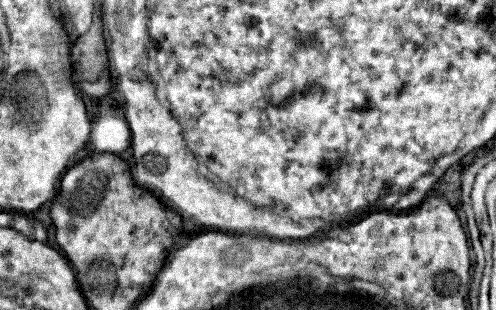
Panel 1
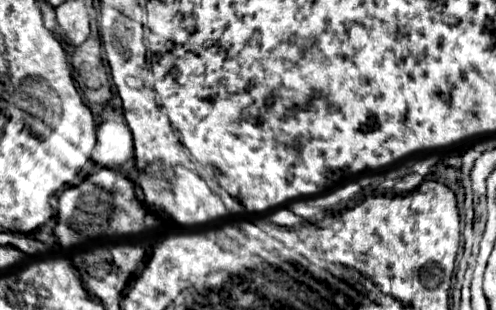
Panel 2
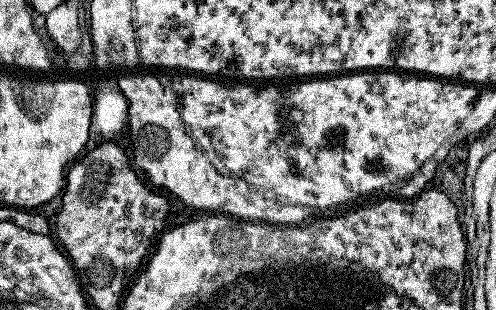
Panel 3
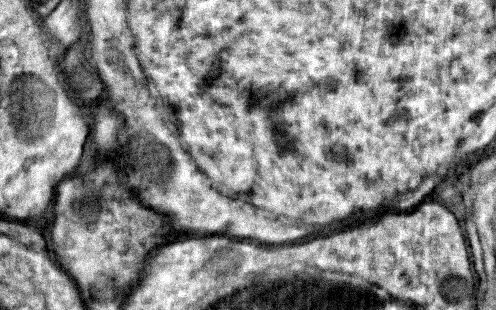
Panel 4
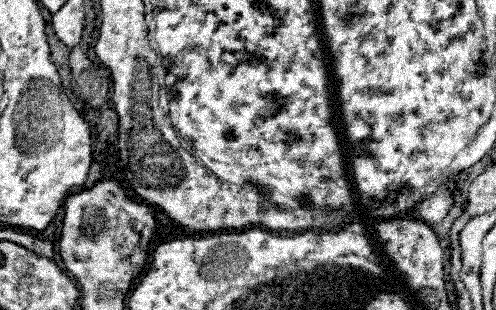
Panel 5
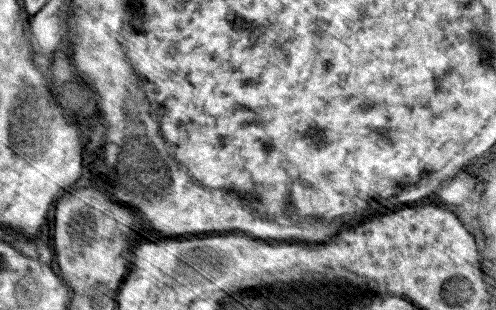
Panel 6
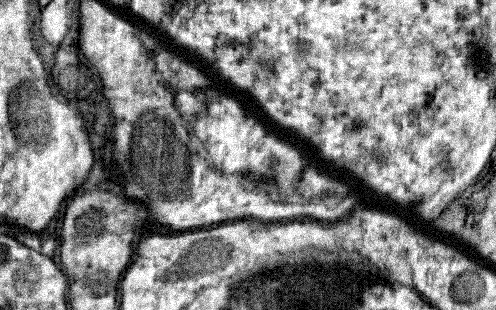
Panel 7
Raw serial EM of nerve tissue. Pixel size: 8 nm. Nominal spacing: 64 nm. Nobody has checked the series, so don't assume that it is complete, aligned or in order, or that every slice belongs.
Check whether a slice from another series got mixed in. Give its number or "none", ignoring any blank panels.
none

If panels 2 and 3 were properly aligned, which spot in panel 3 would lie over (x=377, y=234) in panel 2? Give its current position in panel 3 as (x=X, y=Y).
(x=385, y=237)

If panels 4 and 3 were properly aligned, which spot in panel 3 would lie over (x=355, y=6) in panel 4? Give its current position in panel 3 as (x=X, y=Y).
(x=357, y=14)

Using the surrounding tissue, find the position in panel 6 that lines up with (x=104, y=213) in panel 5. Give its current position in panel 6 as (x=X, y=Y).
(x=92, y=212)

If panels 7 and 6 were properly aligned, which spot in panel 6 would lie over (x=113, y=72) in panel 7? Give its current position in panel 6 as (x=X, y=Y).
(x=107, y=96)

